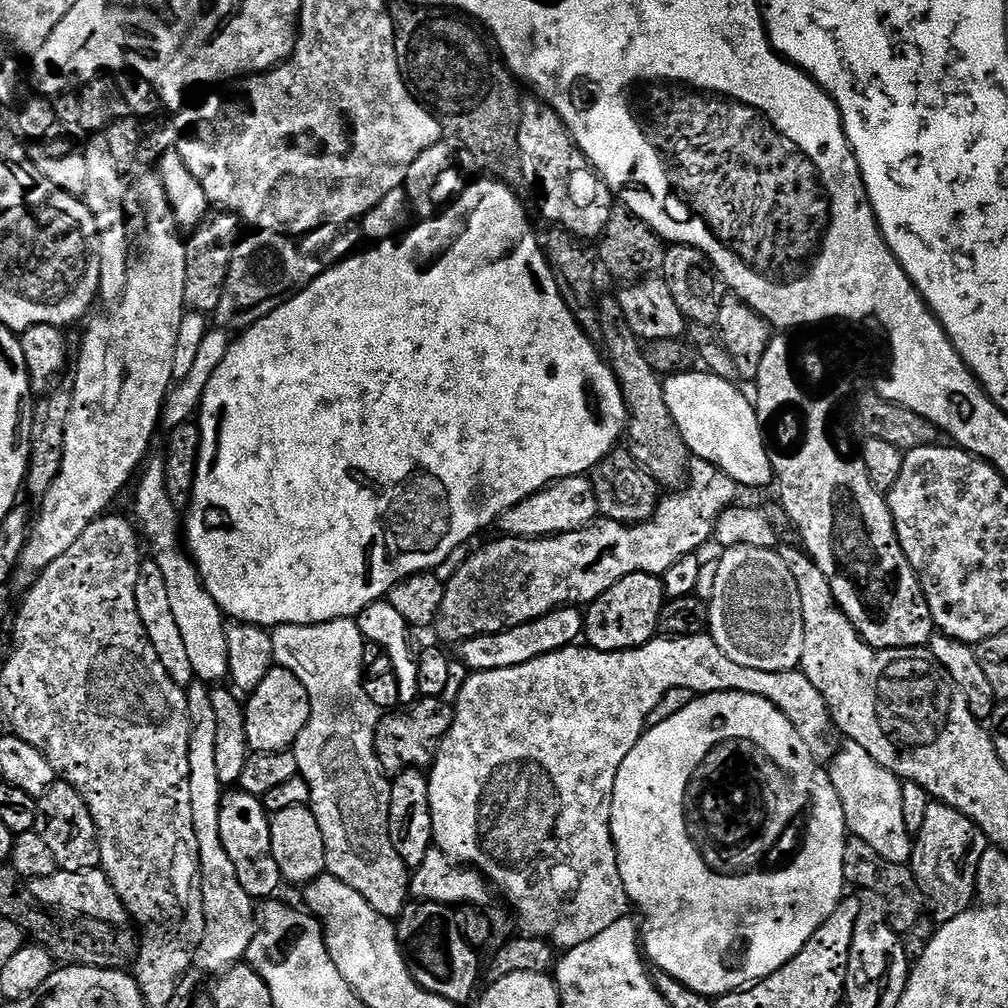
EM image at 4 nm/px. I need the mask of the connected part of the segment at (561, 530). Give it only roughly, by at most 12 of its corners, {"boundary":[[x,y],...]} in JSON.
{"boundary":[[587,475],[540,489],[501,514],[506,536],[541,540],[597,519]]}

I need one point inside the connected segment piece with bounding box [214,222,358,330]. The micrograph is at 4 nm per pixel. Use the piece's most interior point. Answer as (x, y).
(267, 268)

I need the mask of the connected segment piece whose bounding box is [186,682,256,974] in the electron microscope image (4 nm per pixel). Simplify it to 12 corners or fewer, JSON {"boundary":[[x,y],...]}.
{"boundary":[[186,691],[204,968],[241,963],[256,933],[218,830],[218,717]]}

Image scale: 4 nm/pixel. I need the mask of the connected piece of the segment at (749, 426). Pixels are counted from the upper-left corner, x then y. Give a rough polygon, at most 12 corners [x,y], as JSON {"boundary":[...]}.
{"boundary":[[707,370],[664,380],[693,457],[764,488],[772,463],[751,399]]}

